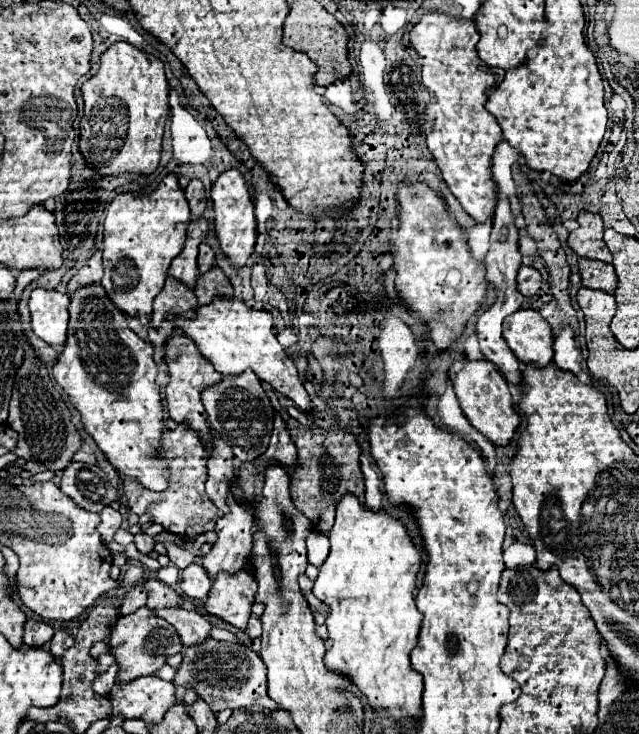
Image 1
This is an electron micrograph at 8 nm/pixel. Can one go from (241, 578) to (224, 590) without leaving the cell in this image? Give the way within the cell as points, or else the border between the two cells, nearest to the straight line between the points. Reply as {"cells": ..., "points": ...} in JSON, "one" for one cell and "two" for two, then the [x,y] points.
{"cells":"one","points":[[236,588]]}

